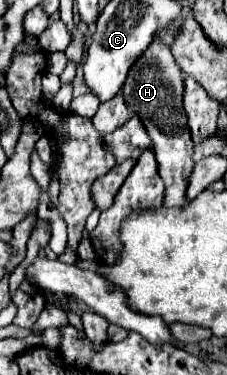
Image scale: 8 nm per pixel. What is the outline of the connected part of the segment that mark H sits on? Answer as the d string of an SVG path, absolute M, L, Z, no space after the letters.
M153 41L151 47L143 53L143 57L131 67L127 81L123 85L123 95L127 101L127 107L137 113L147 127L147 133L151 137L151 147L155 151L157 163L159 163L159 175L165 181L165 207L185 207L189 199L185 199L189 173L193 171L193 141L191 131L187 125L187 115L181 105L183 101L183 75L169 51L167 45L161 41Z

